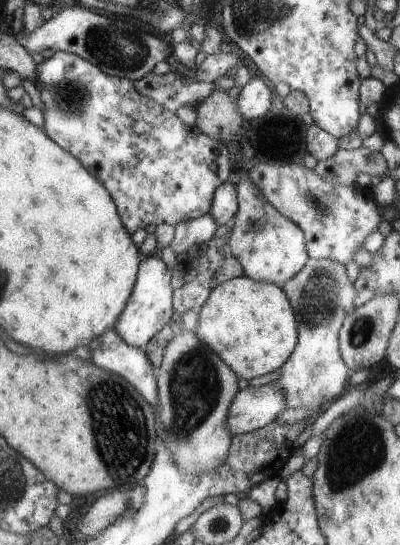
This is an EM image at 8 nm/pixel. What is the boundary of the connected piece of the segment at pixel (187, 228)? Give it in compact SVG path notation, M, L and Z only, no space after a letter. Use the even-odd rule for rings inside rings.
M210 213L191 221L181 222L175 226L174 238L170 246L180 259L187 251L186 247L212 239L216 228L218 228L218 224Z

